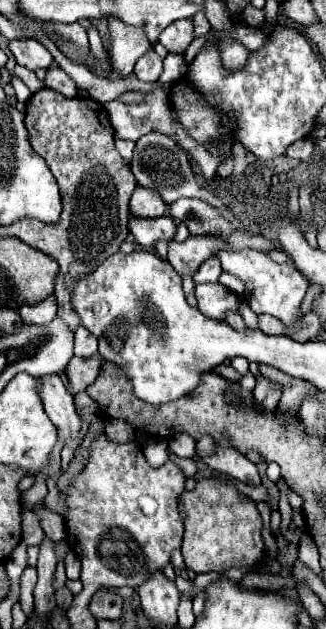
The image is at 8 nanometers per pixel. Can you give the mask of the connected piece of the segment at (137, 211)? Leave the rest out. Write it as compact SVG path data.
M137 186L129 202L129 212L135 218L159 218L165 214L165 204L149 188Z

